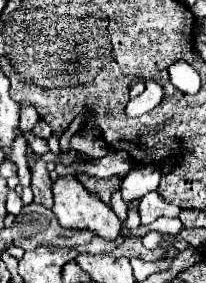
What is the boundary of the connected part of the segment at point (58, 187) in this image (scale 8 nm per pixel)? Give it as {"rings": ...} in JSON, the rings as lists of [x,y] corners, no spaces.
{"rings":[[[74,175],[58,177],[52,185],[52,191],[54,191],[52,211],[62,227],[66,227],[66,229],[90,229],[90,231],[96,231],[98,235],[102,235],[104,239],[116,239],[120,235],[120,219],[110,209],[110,205],[100,201],[100,197],[96,193],[90,193],[86,187],[82,187],[82,183]]]}

